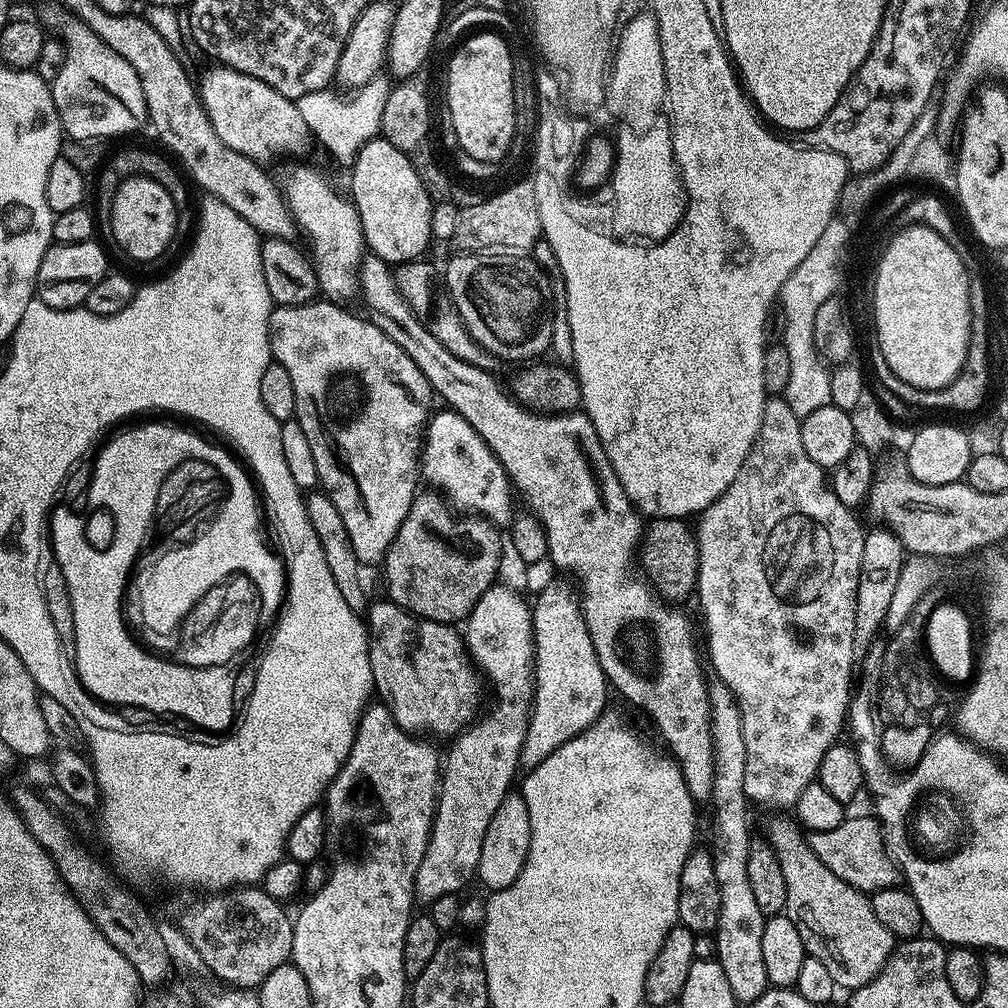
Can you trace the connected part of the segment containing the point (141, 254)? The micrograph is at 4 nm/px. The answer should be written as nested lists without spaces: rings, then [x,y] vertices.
[[[145,176],[123,180],[112,199],[110,233],[116,244],[132,260],[156,260],[168,248],[176,232],[178,205],[158,182]]]

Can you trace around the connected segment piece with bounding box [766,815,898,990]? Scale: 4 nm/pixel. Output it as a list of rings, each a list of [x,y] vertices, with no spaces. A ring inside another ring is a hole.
[[[791,815],[776,816],[768,824],[768,845],[778,854],[782,875],[786,877],[784,912],[798,926],[804,951],[825,964],[837,989],[855,990],[868,984],[880,972],[898,940],[878,922],[871,899],[850,886],[808,844],[807,835]]]

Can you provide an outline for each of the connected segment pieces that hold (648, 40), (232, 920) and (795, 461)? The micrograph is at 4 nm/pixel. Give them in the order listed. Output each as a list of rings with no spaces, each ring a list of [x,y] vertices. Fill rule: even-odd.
[[[640,16],[639,21],[626,26],[626,38],[621,44],[620,64],[616,64],[616,80],[612,80],[612,108],[624,112],[624,120],[628,120],[638,130],[650,130],[647,138],[625,138],[624,153],[620,155],[620,169],[616,173],[616,196],[620,196],[620,216],[616,216],[616,233],[621,240],[644,241],[648,238],[663,236],[672,229],[677,216],[680,216],[680,187],[676,185],[676,176],[672,172],[672,158],[668,146],[668,132],[662,130],[660,117],[655,116],[652,108],[656,108],[661,92],[660,62],[662,51],[657,45],[657,24],[650,22],[649,16]]]
[[[244,886],[240,888],[240,896],[232,896],[228,900],[236,912],[232,916],[224,916],[224,932],[192,932],[189,938],[196,951],[202,956],[206,966],[215,979],[219,978],[228,983],[232,988],[240,990],[257,989],[265,980],[267,974],[278,966],[287,963],[293,948],[293,919],[286,914],[285,908],[279,901],[270,898],[264,890],[258,886]]]
[[[768,398],[764,401],[762,422],[742,470],[730,482],[730,486],[704,512],[699,513],[700,529],[695,529],[696,549],[700,551],[700,575],[696,578],[696,587],[700,604],[704,610],[704,620],[708,626],[708,656],[712,659],[712,668],[716,671],[715,679],[725,684],[736,697],[736,705],[742,714],[742,738],[746,738],[746,774],[744,775],[744,793],[753,805],[788,804],[795,805],[796,800],[817,779],[822,754],[841,739],[840,731],[850,716],[848,695],[852,692],[852,665],[857,663],[854,656],[854,622],[855,600],[858,598],[859,567],[865,529],[860,529],[856,521],[857,513],[847,508],[833,494],[825,469],[812,461],[808,453],[806,432],[802,427],[801,417],[790,410],[782,398]]]

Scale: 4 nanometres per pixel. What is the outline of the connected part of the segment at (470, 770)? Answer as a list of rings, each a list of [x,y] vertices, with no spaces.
[[[497,582],[478,598],[474,610],[462,628],[462,639],[469,657],[485,677],[496,683],[496,705],[489,716],[481,715],[471,726],[464,729],[451,741],[448,761],[442,764],[442,779],[438,784],[438,799],[432,818],[432,831],[428,834],[428,845],[422,862],[418,862],[418,874],[414,885],[414,896],[424,906],[431,906],[438,898],[463,893],[463,888],[474,880],[483,838],[495,810],[502,805],[504,796],[513,787],[512,779],[520,765],[520,747],[527,732],[529,713],[533,709],[533,631],[532,609],[512,588]]]

